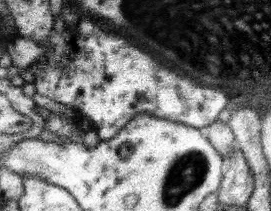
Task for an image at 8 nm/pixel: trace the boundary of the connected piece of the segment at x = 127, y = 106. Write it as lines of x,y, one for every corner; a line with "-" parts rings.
100,26
88,37
71,29
62,33
53,29
46,40
36,44
52,48
30,66
36,92
86,116
101,141
115,138
136,115
143,113
204,128
215,123
228,104
224,92
198,86
194,80
174,74
118,32
108,32

